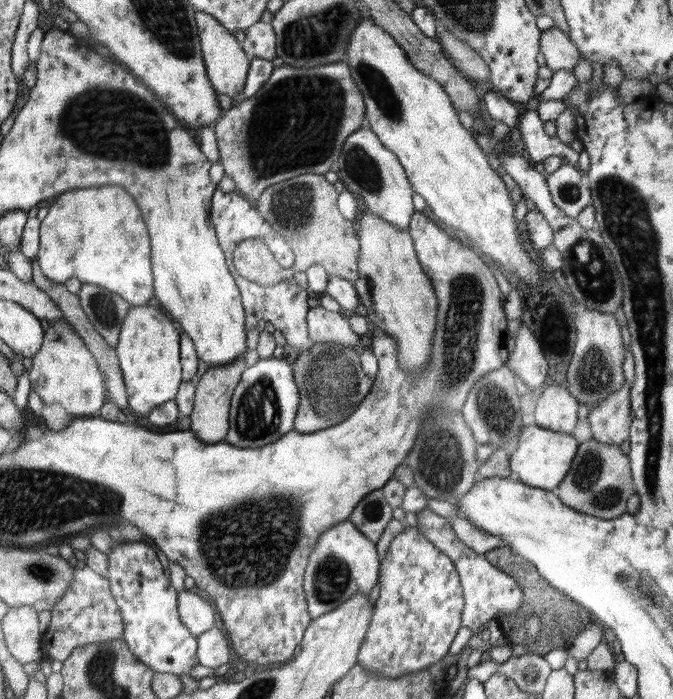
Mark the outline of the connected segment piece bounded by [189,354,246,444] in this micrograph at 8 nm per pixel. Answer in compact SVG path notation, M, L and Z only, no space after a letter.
M245 354L232 360L228 367L210 367L199 379L196 379L194 408L189 414L191 418L191 431L196 434L198 440L204 444L222 442L229 431L229 410L232 394L236 385L240 383L242 372L245 370Z

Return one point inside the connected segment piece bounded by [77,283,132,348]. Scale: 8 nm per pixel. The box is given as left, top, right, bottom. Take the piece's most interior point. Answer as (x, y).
(106, 311)

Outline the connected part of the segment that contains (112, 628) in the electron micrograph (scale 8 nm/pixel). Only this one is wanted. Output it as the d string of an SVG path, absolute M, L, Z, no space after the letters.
M88 565L74 568L72 583L54 603L50 625L42 635L44 658L60 662L64 662L76 647L123 637L123 618L110 591L109 580Z

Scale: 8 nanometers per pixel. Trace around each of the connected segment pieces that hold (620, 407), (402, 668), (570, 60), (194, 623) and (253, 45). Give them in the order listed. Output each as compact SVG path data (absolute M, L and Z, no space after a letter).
M624 381L620 391L612 391L606 400L589 408L587 420L594 439L618 446L625 440L630 440L633 419L630 391L628 382Z
M406 525L404 531L390 542L388 552L382 558L379 574L379 598L373 604L370 625L362 639L357 664L370 674L398 678L412 675L442 660L449 652L458 629L463 625L461 621L465 605L463 588L452 560L440 552L418 528Z
M555 27L542 32L539 52L544 56L546 66L553 72L558 70L573 72L581 55L572 40Z
M190 590L181 591L178 592L177 601L180 619L194 636L198 637L215 626L215 607L200 594L192 593Z
M258 21L245 30L246 40L242 49L250 57L272 61L276 58L276 38L272 23Z

